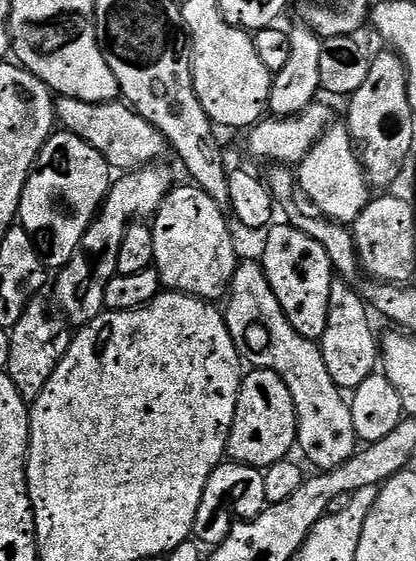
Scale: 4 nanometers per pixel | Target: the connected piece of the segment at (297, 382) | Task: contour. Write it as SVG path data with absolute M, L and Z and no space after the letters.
M240 260L229 286L225 316L240 358L251 369L272 369L289 387L295 404L298 452L303 452L319 471L341 467L341 463L354 457L357 438L348 398L333 383L318 344L302 337L289 323L285 311L281 311L281 303L277 303L277 295L273 295L273 287L269 287L269 279L258 260Z

